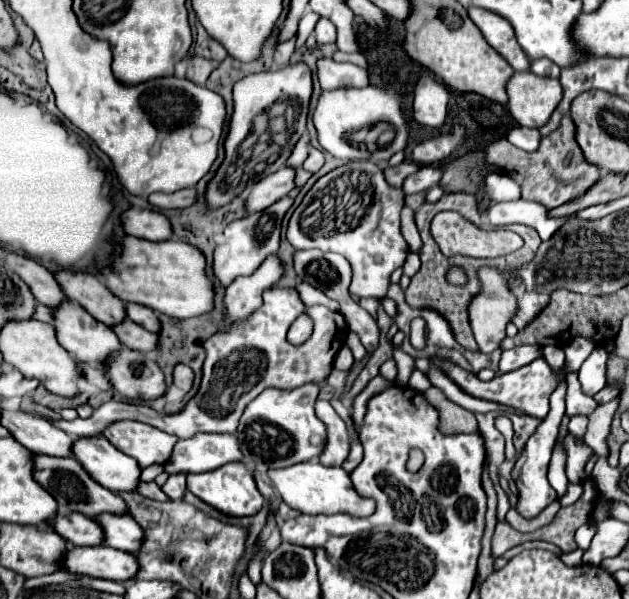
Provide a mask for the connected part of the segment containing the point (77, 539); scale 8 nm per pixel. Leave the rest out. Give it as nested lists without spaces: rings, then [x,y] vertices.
[[[75,512],[57,516],[57,520],[53,520],[53,530],[73,546],[101,546],[105,542],[101,524],[87,516],[77,516]]]

